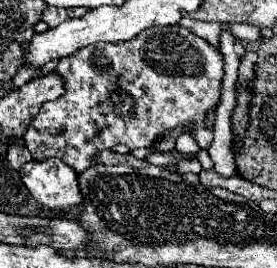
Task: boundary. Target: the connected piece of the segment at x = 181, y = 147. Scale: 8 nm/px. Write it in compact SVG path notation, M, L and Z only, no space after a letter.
M181 134L181 136L177 138L175 150L181 152L181 154L197 154L201 148L199 148L199 144L195 142L195 138L193 138L191 134Z

